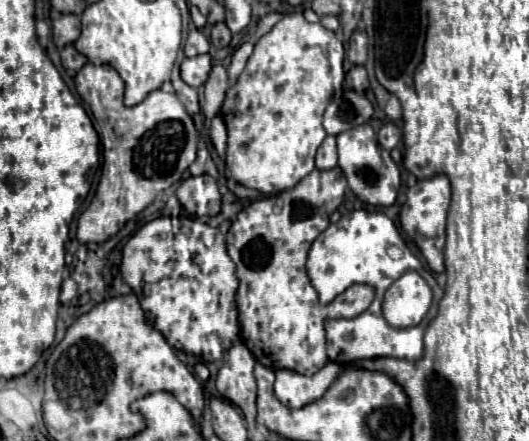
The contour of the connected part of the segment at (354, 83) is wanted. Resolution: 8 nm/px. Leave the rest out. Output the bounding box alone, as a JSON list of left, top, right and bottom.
[346,65,368,91]

